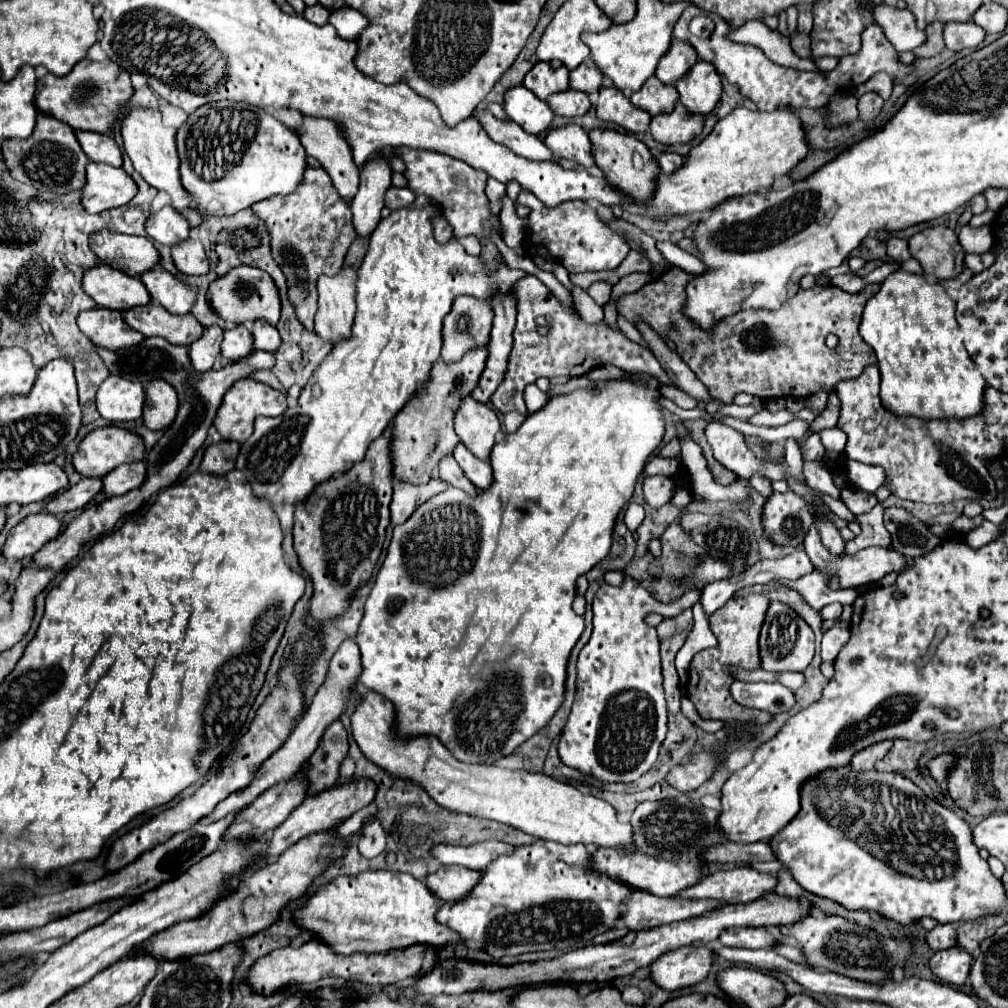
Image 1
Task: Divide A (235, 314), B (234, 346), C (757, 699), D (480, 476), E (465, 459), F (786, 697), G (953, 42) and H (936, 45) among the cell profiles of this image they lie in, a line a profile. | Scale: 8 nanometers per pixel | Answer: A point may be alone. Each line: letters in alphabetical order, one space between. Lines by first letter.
A
B
C F
D E
G
H

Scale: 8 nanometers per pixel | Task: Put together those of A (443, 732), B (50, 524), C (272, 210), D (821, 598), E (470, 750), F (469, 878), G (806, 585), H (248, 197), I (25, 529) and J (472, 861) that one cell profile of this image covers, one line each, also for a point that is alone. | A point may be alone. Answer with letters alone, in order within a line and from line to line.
A E
B I
C
D G
F
H
J

